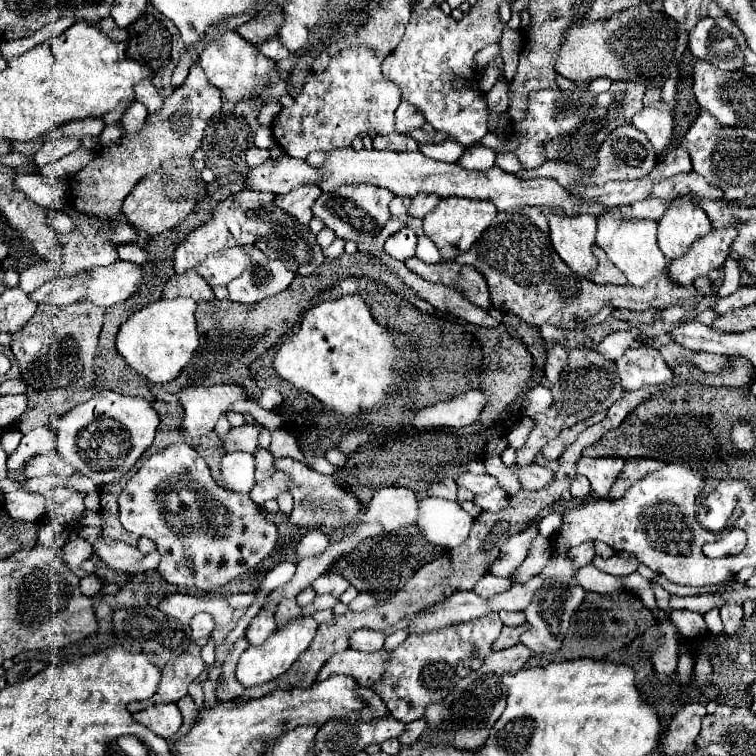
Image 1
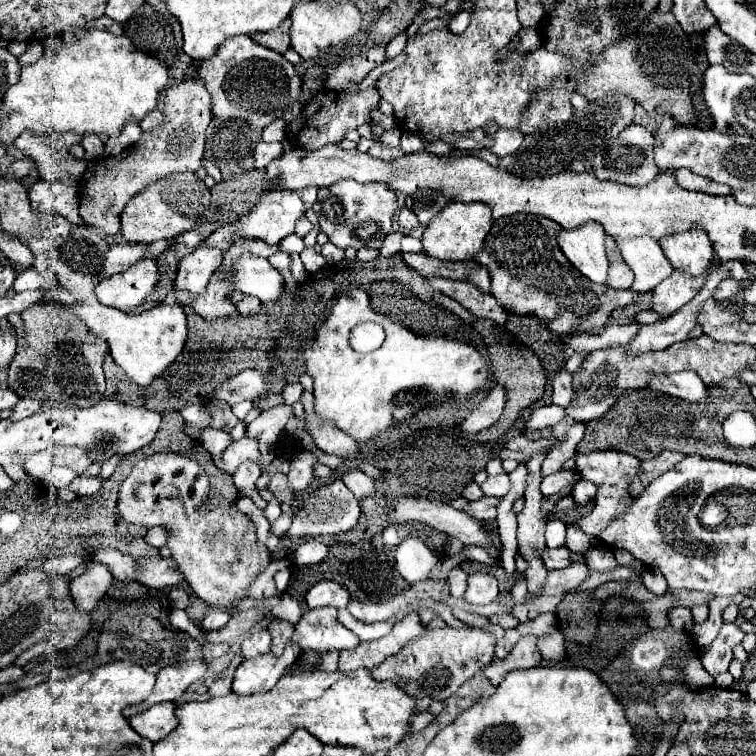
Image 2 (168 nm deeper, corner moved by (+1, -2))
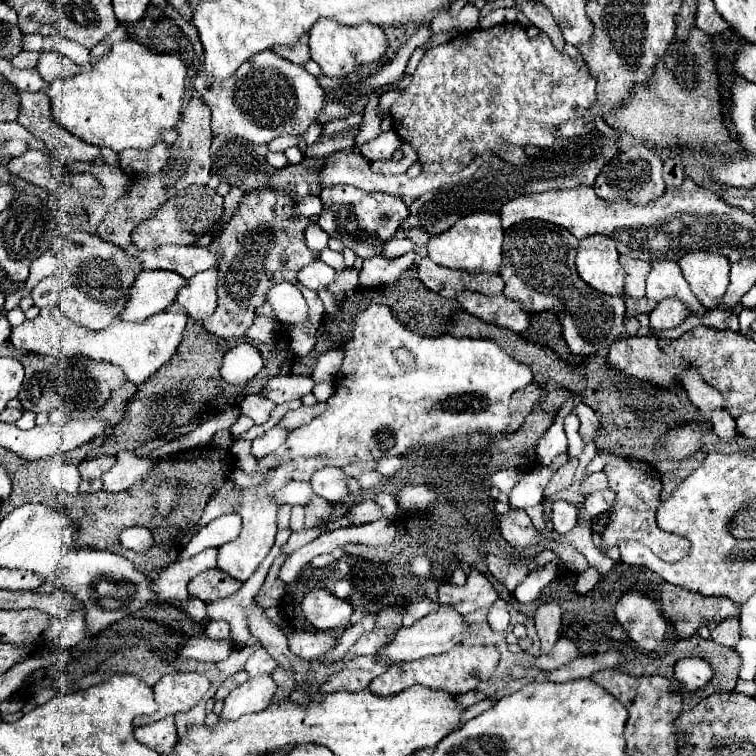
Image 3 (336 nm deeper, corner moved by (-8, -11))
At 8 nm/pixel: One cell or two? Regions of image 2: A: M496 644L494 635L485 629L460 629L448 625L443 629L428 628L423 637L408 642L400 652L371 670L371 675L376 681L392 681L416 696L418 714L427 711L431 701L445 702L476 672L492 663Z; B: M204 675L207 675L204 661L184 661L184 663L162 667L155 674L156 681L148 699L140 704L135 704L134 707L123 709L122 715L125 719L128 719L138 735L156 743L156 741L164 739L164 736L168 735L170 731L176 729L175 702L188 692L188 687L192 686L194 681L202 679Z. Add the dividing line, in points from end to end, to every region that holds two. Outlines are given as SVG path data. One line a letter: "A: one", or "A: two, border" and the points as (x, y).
A: one
B: two, border (174, 702), (158, 702), (137, 712), (128, 719)

